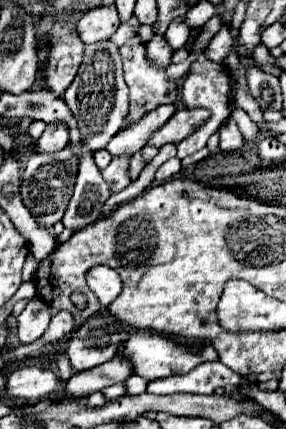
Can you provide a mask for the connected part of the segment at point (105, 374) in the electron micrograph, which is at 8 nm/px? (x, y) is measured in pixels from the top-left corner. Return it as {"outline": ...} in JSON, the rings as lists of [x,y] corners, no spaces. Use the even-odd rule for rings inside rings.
{"outline":[[[112,358],[110,362],[106,362],[102,366],[96,366],[94,370],[76,372],[66,382],[66,392],[72,398],[90,396],[92,392],[104,390],[106,386],[128,380],[132,374],[134,374],[134,370],[130,370],[130,362],[126,362],[126,358]]]}

